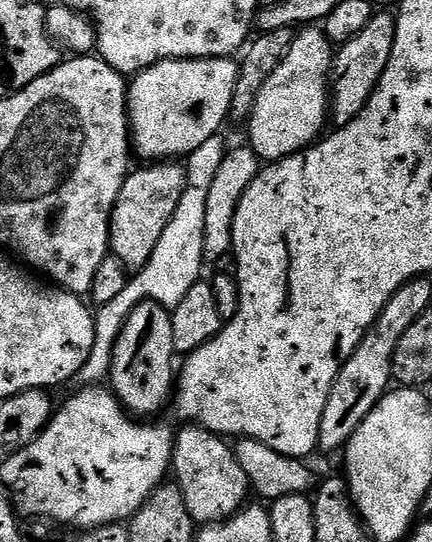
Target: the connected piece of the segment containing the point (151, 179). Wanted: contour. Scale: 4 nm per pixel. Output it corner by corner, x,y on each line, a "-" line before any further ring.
174,160
147,163
142,167
144,169
135,167
128,172
121,195
117,195
117,203
111,212
110,252
125,263
128,271
138,271
147,266
187,186
186,168

